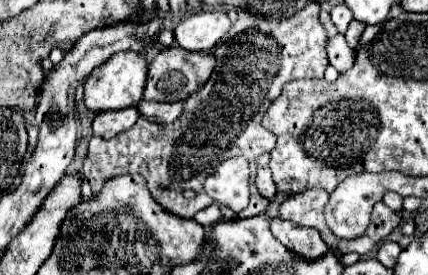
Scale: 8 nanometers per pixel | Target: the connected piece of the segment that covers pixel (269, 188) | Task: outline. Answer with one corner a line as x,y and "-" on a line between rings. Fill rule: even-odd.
261,168
261,170
257,170
257,174
255,174
255,186
257,186
259,194
261,194
263,198
267,198
267,200
271,200
271,198
275,196
275,192
277,192
269,168

